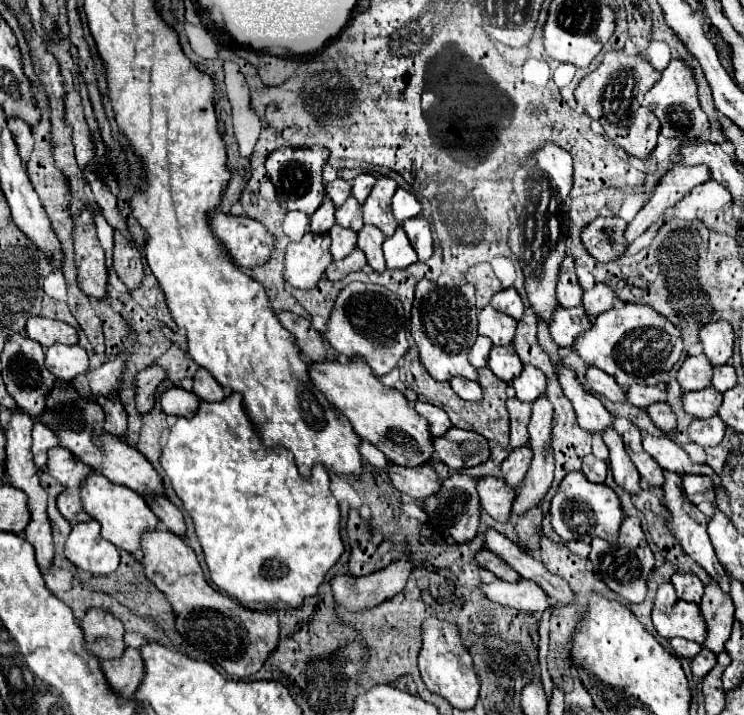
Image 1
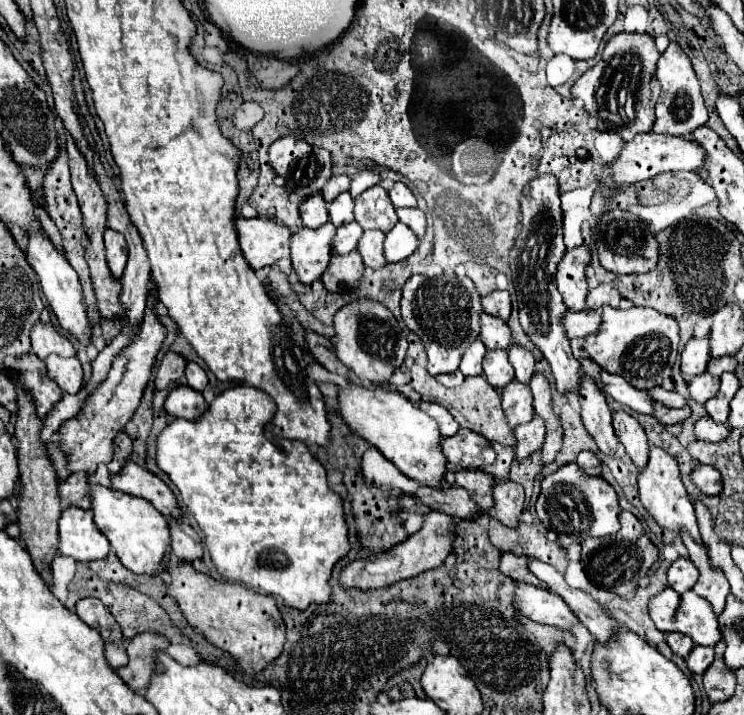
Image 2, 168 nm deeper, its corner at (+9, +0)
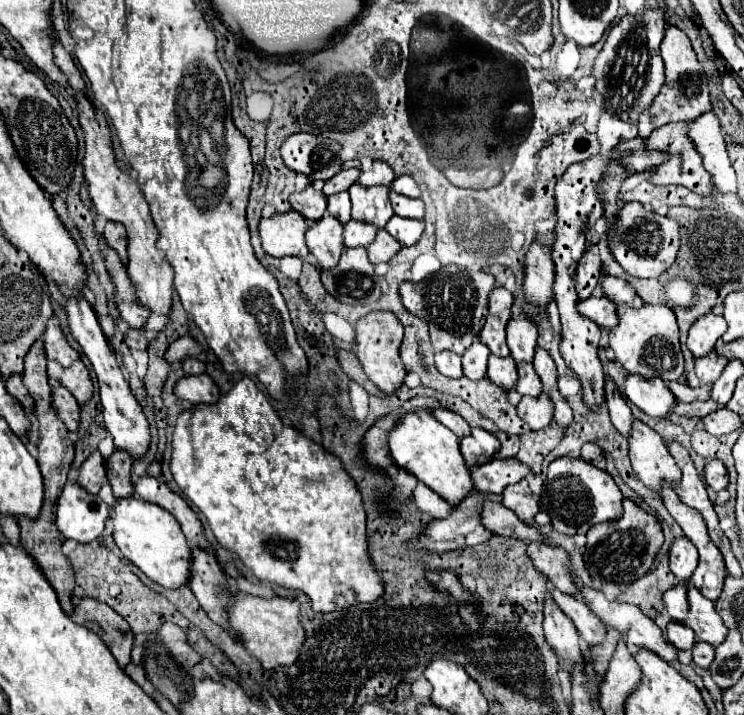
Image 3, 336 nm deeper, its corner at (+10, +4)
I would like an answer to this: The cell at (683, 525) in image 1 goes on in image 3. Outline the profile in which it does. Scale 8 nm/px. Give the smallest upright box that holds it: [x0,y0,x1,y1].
[630,419,682,493]

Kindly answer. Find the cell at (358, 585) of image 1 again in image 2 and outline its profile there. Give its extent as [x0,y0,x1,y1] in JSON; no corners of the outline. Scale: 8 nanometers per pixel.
[341,511,455,589]

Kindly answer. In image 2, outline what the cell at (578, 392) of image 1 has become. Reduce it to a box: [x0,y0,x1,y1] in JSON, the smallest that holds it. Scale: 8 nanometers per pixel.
[511,175,581,393]

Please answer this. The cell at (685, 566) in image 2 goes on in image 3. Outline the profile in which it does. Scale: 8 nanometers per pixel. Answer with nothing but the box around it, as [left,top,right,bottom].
[670,537,698,581]

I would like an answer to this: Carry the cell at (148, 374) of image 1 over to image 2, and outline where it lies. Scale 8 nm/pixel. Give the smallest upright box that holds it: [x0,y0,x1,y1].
[155,351,187,389]

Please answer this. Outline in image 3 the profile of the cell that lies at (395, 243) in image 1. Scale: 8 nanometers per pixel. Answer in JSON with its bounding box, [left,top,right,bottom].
[386,215,424,247]

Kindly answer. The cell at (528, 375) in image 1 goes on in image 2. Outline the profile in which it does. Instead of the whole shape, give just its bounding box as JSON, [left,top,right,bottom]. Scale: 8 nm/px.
[509,345,535,383]

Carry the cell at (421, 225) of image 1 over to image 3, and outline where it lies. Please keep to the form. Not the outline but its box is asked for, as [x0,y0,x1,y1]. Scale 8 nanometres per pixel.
[390,193,424,219]

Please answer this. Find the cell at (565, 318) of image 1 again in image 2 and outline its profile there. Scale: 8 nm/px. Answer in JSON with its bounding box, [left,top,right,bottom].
[563,309,599,337]

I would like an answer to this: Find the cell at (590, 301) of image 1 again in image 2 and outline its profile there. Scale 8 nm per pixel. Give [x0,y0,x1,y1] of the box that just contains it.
[587,285,621,309]

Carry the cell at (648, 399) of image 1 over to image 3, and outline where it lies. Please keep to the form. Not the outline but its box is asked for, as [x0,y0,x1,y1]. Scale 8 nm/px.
[668,383,710,403]

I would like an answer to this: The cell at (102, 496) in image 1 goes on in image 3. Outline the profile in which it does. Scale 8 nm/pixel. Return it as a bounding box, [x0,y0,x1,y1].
[110,497,190,589]

